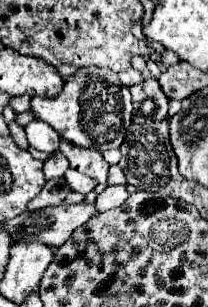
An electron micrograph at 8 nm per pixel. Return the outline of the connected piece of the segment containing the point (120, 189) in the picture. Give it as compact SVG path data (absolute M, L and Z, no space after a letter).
M107 186L101 194L97 194L95 208L97 208L97 212L105 212L105 210L111 210L111 208L123 206L127 196L129 194L127 194L125 186Z

